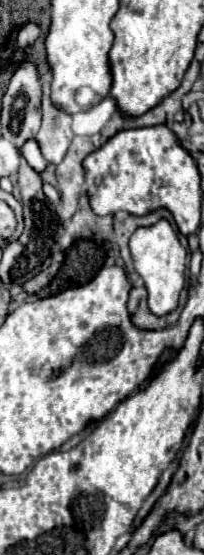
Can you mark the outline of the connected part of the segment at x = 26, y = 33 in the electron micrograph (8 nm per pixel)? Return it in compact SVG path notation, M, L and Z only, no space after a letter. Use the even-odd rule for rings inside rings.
M27 23L27 25L21 27L21 31L19 31L19 35L17 35L17 43L19 43L21 47L29 47L29 45L33 45L39 37L41 37L39 25L37 25L37 23Z

